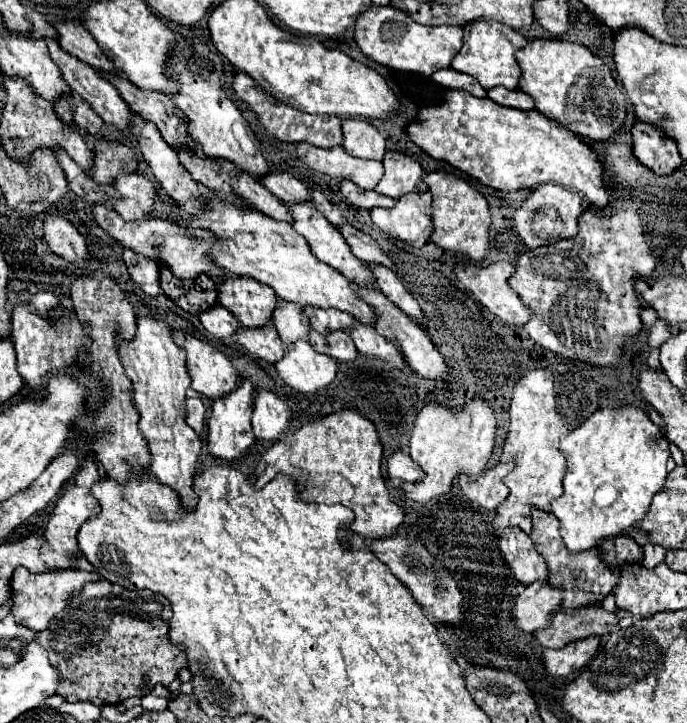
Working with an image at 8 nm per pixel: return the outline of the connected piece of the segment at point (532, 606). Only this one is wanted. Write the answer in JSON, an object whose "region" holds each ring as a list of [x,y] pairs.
{"region":[[[535,582],[521,590],[509,616],[517,630],[535,632],[549,626],[549,618],[557,610],[557,602],[561,602],[561,594],[557,594],[557,590],[549,590],[547,582]]]}

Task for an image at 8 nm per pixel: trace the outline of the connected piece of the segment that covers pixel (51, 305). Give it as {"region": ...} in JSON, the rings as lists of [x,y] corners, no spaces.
{"region":[[[37,292],[29,296],[27,304],[39,314],[49,314],[49,310],[55,310],[59,306],[59,298],[53,292]]]}

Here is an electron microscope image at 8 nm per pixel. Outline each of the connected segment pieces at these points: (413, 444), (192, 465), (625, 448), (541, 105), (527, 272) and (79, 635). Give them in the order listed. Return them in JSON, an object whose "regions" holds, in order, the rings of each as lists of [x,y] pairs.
{"regions":[[[[483,398],[471,400],[459,412],[453,412],[437,404],[425,406],[415,420],[413,434],[409,440],[409,456],[415,462],[419,462],[421,470],[425,472],[425,478],[421,478],[415,484],[401,486],[403,496],[417,504],[425,504],[431,498],[439,498],[441,494],[449,492],[451,482],[459,474],[479,476],[485,470],[487,460],[491,456],[495,428],[495,412]]],[[[149,316],[137,318],[137,332],[131,342],[119,346],[125,374],[131,380],[133,406],[139,412],[139,430],[151,448],[151,470],[159,484],[177,492],[181,506],[189,512],[197,506],[193,478],[201,452],[201,436],[185,424],[185,390],[189,388],[189,374],[185,372],[185,352],[173,342],[171,328],[165,322]]],[[[625,406],[625,408],[619,408],[619,410],[617,410],[617,408],[613,408],[613,410],[609,410],[609,408],[607,408],[607,410],[597,410],[597,412],[595,412],[589,420],[585,420],[579,428],[571,430],[565,438],[561,438],[561,444],[559,444],[559,446],[561,446],[561,452],[565,454],[565,460],[567,460],[567,474],[565,474],[565,478],[563,478],[563,490],[565,490],[565,492],[563,492],[561,498],[557,498],[557,500],[551,502],[551,512],[553,512],[553,514],[557,516],[557,520],[559,520],[561,538],[563,538],[563,542],[565,542],[565,546],[567,546],[569,552],[593,550],[593,548],[597,548],[605,538],[613,538],[613,536],[625,534],[633,522],[641,520],[641,518],[649,512],[649,504],[651,504],[653,496],[663,490],[663,484],[665,484],[665,478],[667,478],[665,464],[667,464],[667,460],[669,460],[669,442],[667,442],[665,436],[661,436],[661,428],[659,428],[657,424],[653,424],[653,422],[649,420],[649,416],[647,416],[643,410],[639,410],[639,408]]],[[[531,40],[515,58],[523,72],[519,90],[533,96],[541,114],[555,118],[573,134],[593,142],[607,142],[625,124],[625,94],[619,90],[609,66],[585,46],[565,40]]],[[[587,210],[579,218],[577,238],[557,242],[553,246],[541,246],[537,250],[521,254],[517,262],[517,272],[513,274],[513,280],[509,280],[509,284],[521,296],[525,306],[533,310],[533,318],[523,326],[523,330],[537,344],[555,352],[561,358],[579,356],[579,360],[589,360],[599,366],[613,366],[627,350],[627,344],[633,338],[637,338],[641,330],[639,320],[641,308],[633,282],[637,278],[649,278],[653,270],[655,270],[655,256],[651,254],[651,248],[645,240],[641,216],[637,212],[623,210],[609,218]]],[[[103,578],[85,584],[83,590],[69,598],[67,606],[35,638],[35,642],[47,650],[51,666],[57,668],[63,678],[57,688],[57,696],[65,698],[67,702],[91,702],[95,706],[105,706],[119,704],[131,696],[143,698],[157,684],[169,686],[187,662],[185,652],[173,646],[167,638],[167,620],[171,616],[171,606],[161,594],[147,590],[125,590]]]]}

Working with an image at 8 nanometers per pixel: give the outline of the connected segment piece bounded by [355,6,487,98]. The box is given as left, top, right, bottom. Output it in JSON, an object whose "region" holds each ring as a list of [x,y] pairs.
{"region":[[[371,6],[355,22],[355,42],[361,52],[377,64],[423,76],[431,76],[435,72],[431,78],[439,86],[449,90],[465,90],[477,98],[487,98],[487,90],[481,88],[473,76],[449,68],[451,60],[463,46],[463,30],[459,26],[423,26],[393,6]]]}

